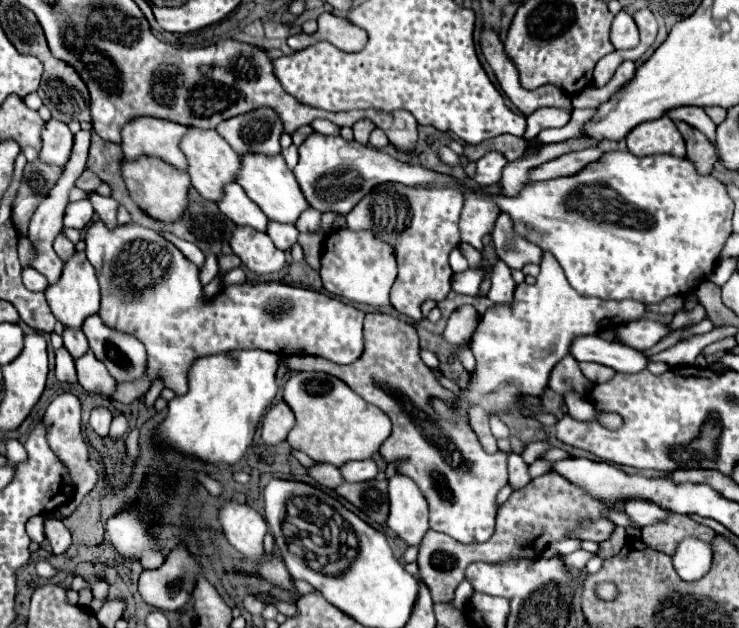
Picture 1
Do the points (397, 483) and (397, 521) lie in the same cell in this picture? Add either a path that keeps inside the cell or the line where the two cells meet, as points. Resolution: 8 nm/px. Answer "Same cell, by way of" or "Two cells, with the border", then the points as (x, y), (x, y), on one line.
Same cell, by way of (398, 503)

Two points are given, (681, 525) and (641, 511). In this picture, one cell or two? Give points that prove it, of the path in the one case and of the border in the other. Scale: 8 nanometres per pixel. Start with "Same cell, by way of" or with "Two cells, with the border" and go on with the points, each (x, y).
Two cells, with the border (641, 531), (641, 529), (644, 528), (644, 526), (649, 526), (652, 524), (656, 524), (656, 522), (661, 522), (668, 514), (671, 513)

